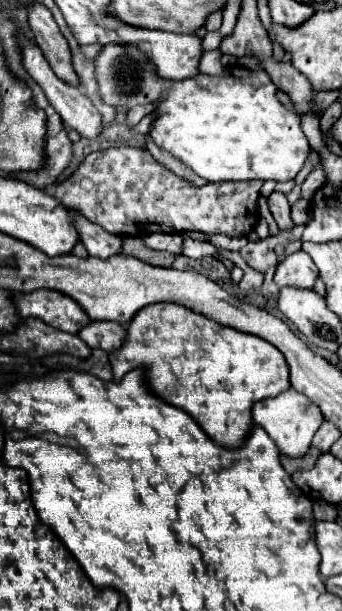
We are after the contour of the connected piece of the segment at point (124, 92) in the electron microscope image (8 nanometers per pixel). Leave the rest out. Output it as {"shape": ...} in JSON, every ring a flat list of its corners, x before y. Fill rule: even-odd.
{"shape":[[106,44,94,58,94,72,100,100,114,108,134,108,156,104,148,136,164,152,176,156,208,182,220,180,292,180,308,158,310,144,300,128,300,118,286,110,276,98,276,86,266,72,250,72,238,63,224,68,222,76,198,74,186,80,166,80,156,74,156,66,134,44]]}

